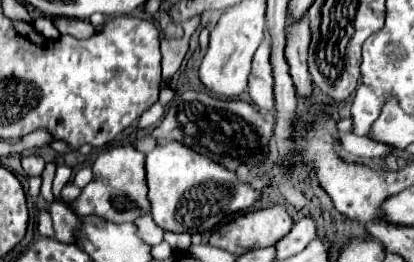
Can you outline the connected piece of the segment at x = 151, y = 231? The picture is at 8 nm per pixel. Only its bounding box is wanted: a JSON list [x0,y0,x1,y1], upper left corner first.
[134,216,164,246]

